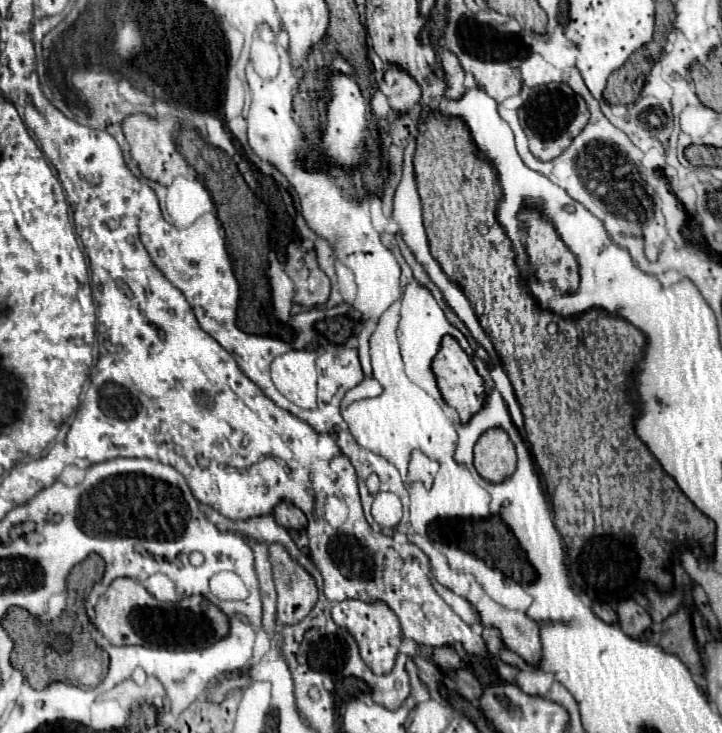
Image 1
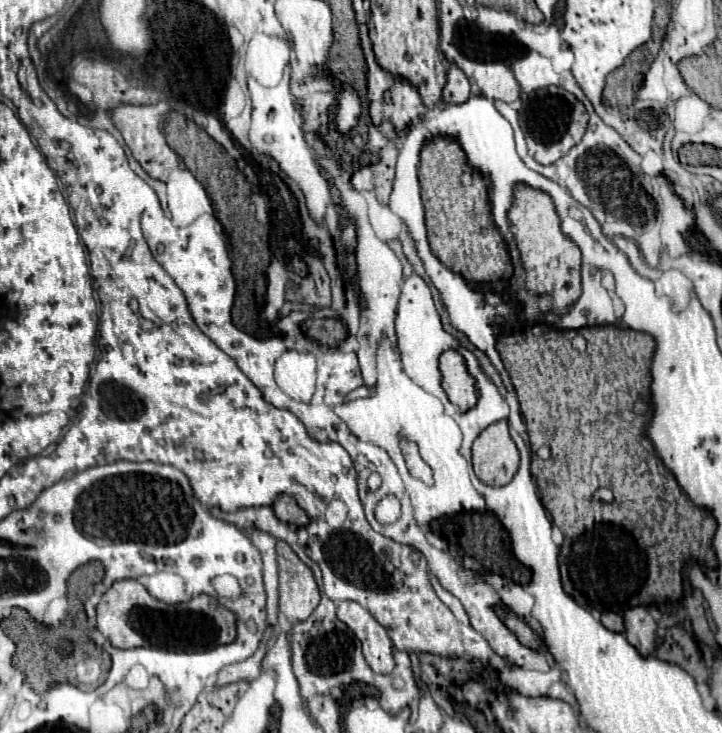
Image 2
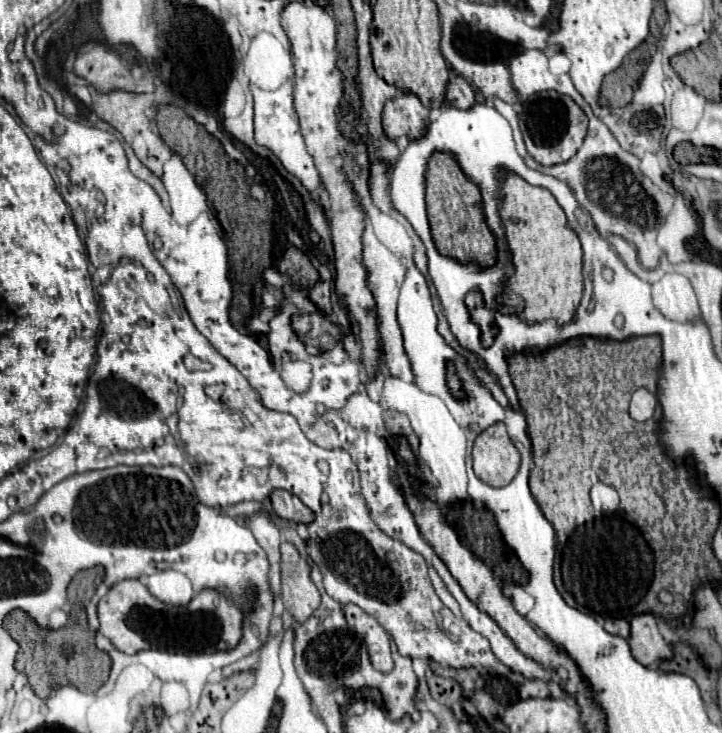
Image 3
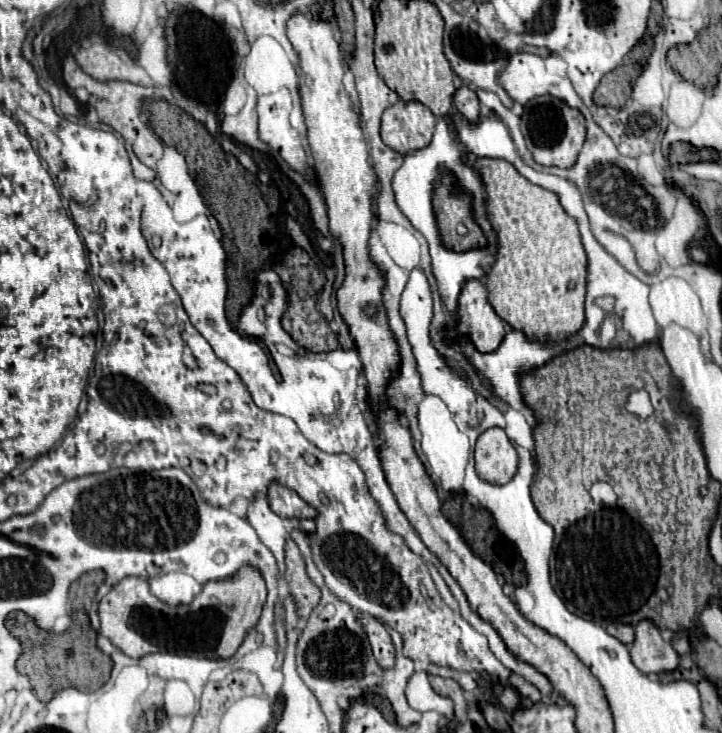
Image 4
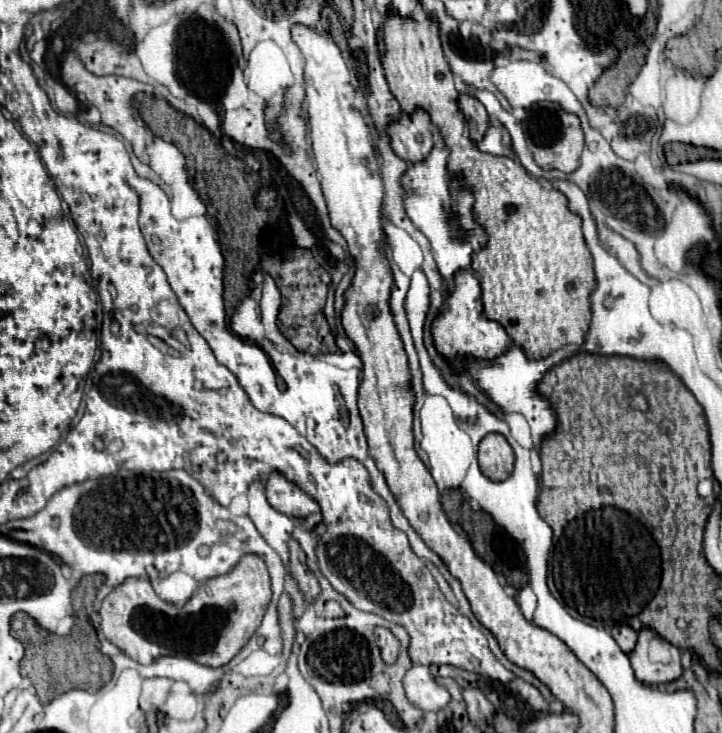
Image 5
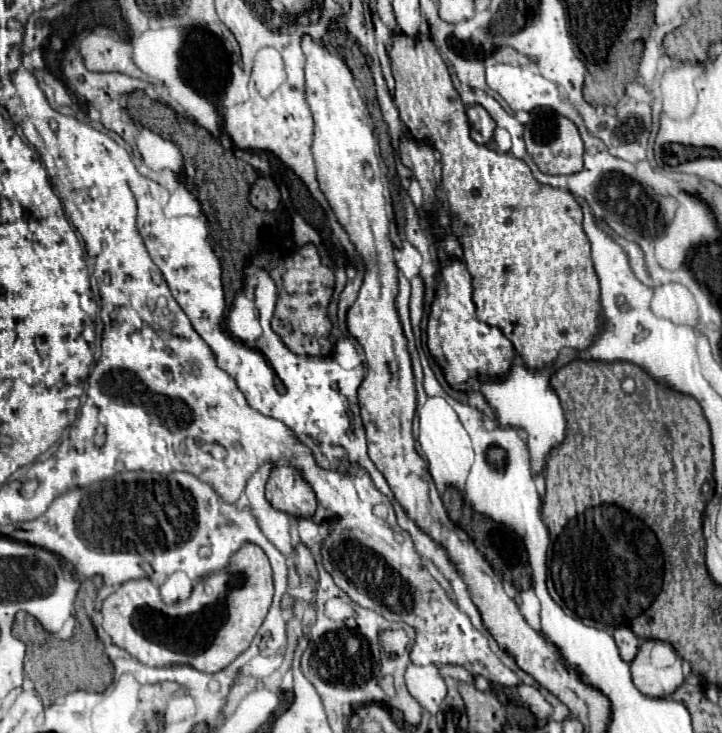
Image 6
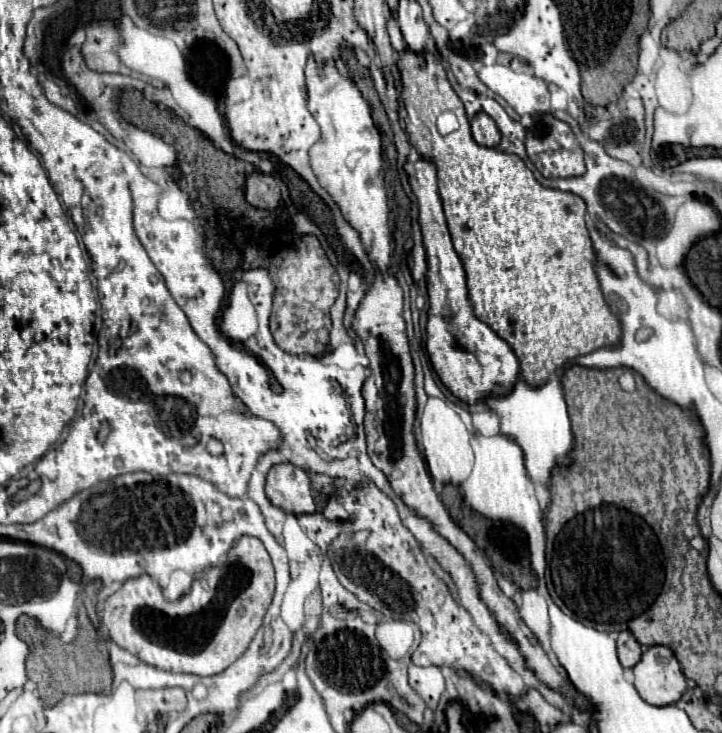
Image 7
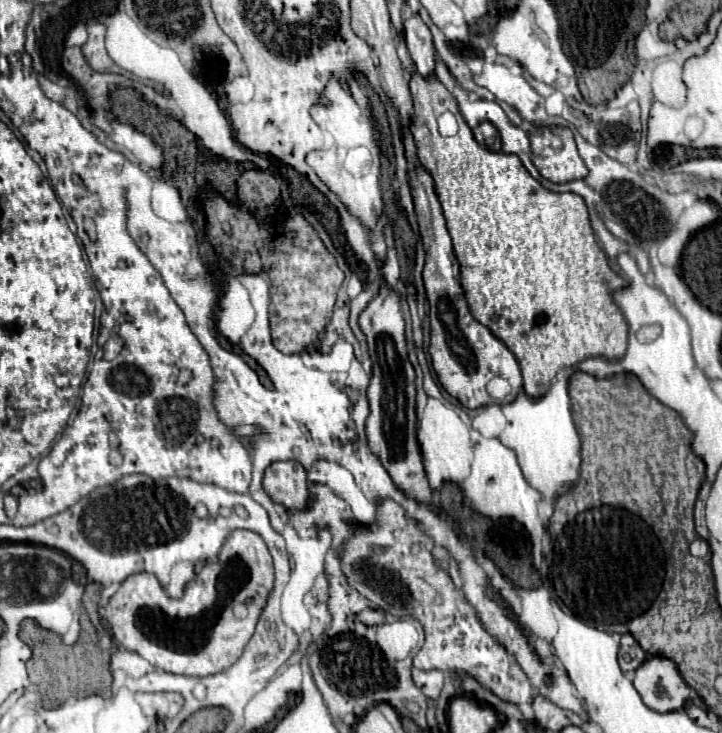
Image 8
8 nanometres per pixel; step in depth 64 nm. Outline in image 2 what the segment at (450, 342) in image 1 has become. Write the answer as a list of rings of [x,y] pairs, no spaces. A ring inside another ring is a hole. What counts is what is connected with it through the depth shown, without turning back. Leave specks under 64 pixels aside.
[[[448,350],[440,356],[440,372],[442,372],[442,386],[450,398],[452,404],[456,404],[460,410],[468,410],[476,404],[476,388],[474,378],[468,374],[464,358]]]

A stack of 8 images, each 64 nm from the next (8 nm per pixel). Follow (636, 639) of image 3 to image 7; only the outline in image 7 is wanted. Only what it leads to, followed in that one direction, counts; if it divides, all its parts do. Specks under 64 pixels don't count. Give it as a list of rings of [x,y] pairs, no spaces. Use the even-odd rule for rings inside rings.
[[[666,646],[646,648],[642,660],[632,670],[634,686],[648,704],[676,704],[688,690],[682,668]]]

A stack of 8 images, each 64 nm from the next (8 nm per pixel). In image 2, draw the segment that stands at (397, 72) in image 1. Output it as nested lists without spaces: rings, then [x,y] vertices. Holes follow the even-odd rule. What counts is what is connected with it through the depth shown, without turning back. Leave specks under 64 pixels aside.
[[[404,80],[394,82],[394,86],[386,94],[386,100],[392,104],[390,124],[396,132],[410,128],[422,116],[422,112],[426,112],[416,88]]]

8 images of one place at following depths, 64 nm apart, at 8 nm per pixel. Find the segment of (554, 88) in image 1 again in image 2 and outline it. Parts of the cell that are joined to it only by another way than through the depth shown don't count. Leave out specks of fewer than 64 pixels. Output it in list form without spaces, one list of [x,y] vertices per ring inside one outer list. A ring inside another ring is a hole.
[[[558,86],[532,92],[524,108],[520,110],[520,128],[528,142],[528,152],[540,164],[554,164],[556,160],[566,156],[566,152],[570,152],[570,148],[574,148],[578,140],[582,140],[586,126],[588,112],[582,102],[578,102],[570,92]]]

